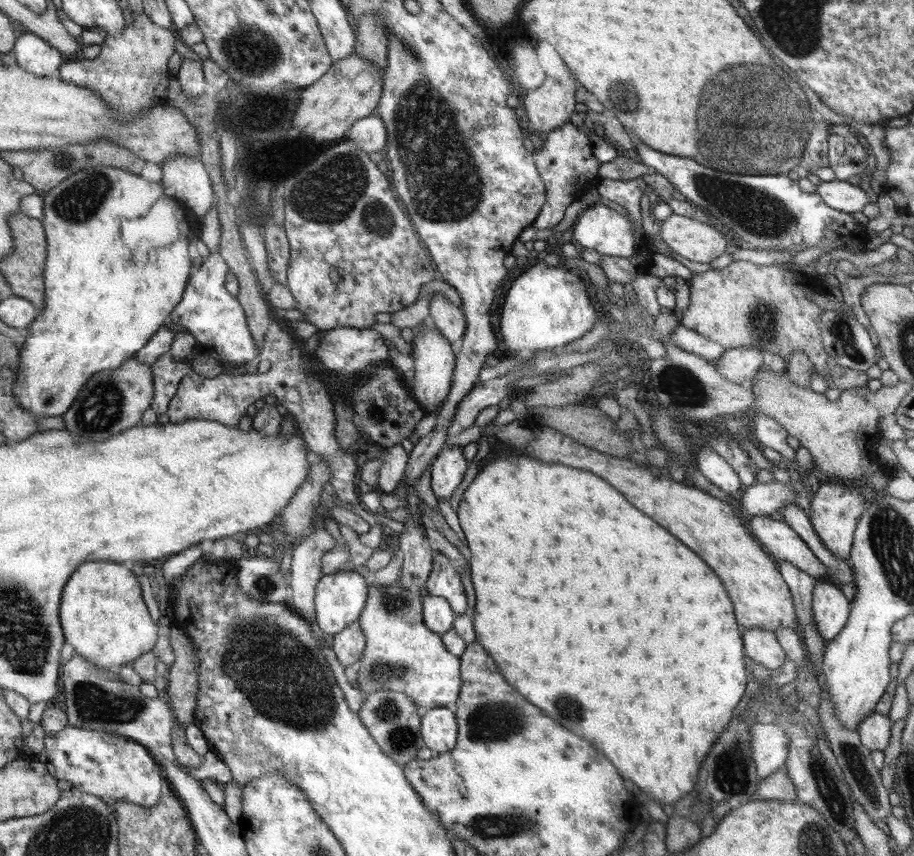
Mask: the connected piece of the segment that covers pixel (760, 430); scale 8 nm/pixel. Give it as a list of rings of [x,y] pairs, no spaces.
[[[750,412],[754,423],[754,441],[757,441],[761,448],[768,447],[779,452],[785,462],[794,461],[794,448],[788,444],[789,432],[774,417],[766,413]]]

